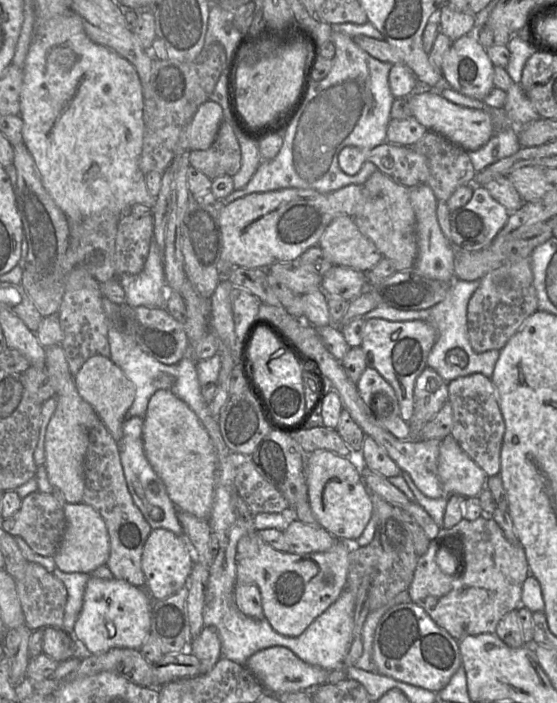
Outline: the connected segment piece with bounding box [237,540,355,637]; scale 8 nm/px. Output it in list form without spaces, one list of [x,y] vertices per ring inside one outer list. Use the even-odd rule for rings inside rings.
[[[338,540],[329,551],[312,554],[279,552],[260,541],[256,556],[238,563],[239,585],[258,586],[263,607],[263,618],[279,634],[287,637],[301,635],[312,622],[334,604],[347,585],[349,554],[354,544]]]

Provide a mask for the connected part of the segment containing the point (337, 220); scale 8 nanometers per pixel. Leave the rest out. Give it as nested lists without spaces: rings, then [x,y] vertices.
[[[346,215],[336,216],[323,232],[318,246],[334,266],[366,272],[383,258],[374,243]]]

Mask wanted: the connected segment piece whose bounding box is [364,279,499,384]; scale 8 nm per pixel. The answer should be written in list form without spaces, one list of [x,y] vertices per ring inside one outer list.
[[[453,280],[446,298],[435,306],[416,311],[404,311],[395,308],[376,307],[364,316],[368,319],[385,319],[388,321],[412,321],[421,320],[429,323],[436,331],[436,341],[428,358],[428,365],[433,368],[448,384],[450,381],[475,373],[491,378],[496,362],[499,358],[498,350],[489,350],[477,353],[473,349],[467,328],[468,302],[478,288],[479,280]]]

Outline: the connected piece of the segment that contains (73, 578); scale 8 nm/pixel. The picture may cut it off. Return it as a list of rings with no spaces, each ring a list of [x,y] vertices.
[[[59,568],[53,569],[51,573],[62,581],[67,589],[68,602],[65,609],[64,621],[60,629],[72,634],[76,618],[82,608],[86,584],[91,575],[64,572]]]

